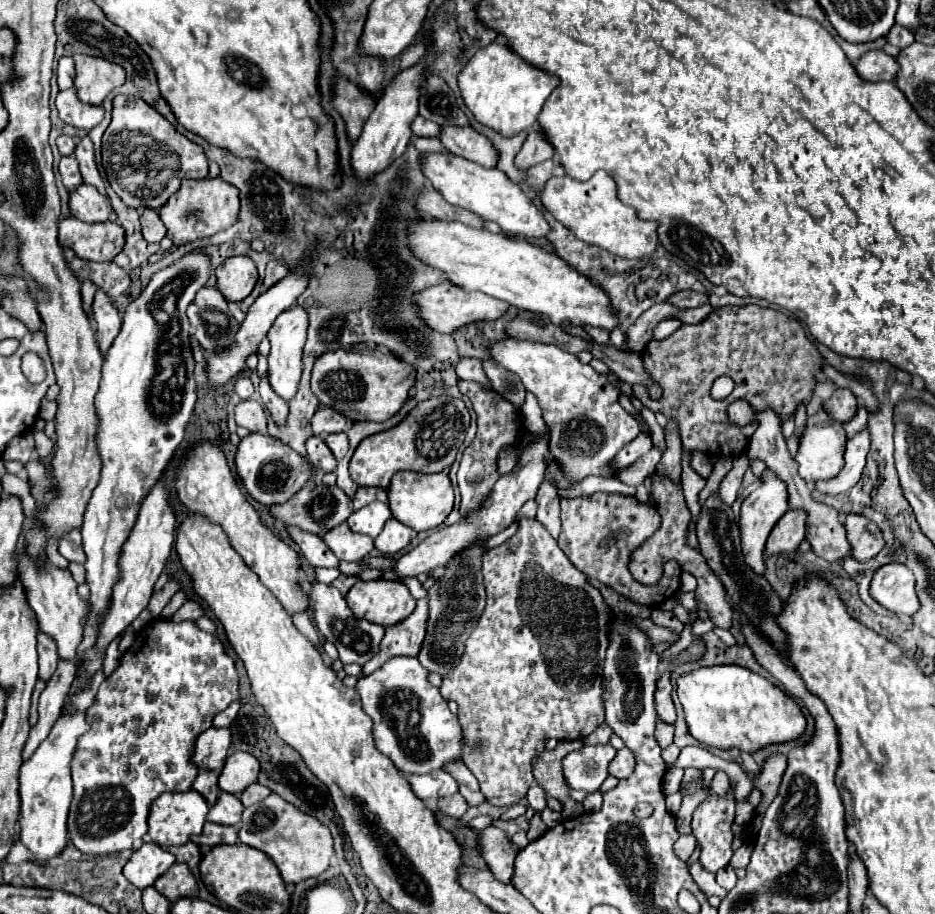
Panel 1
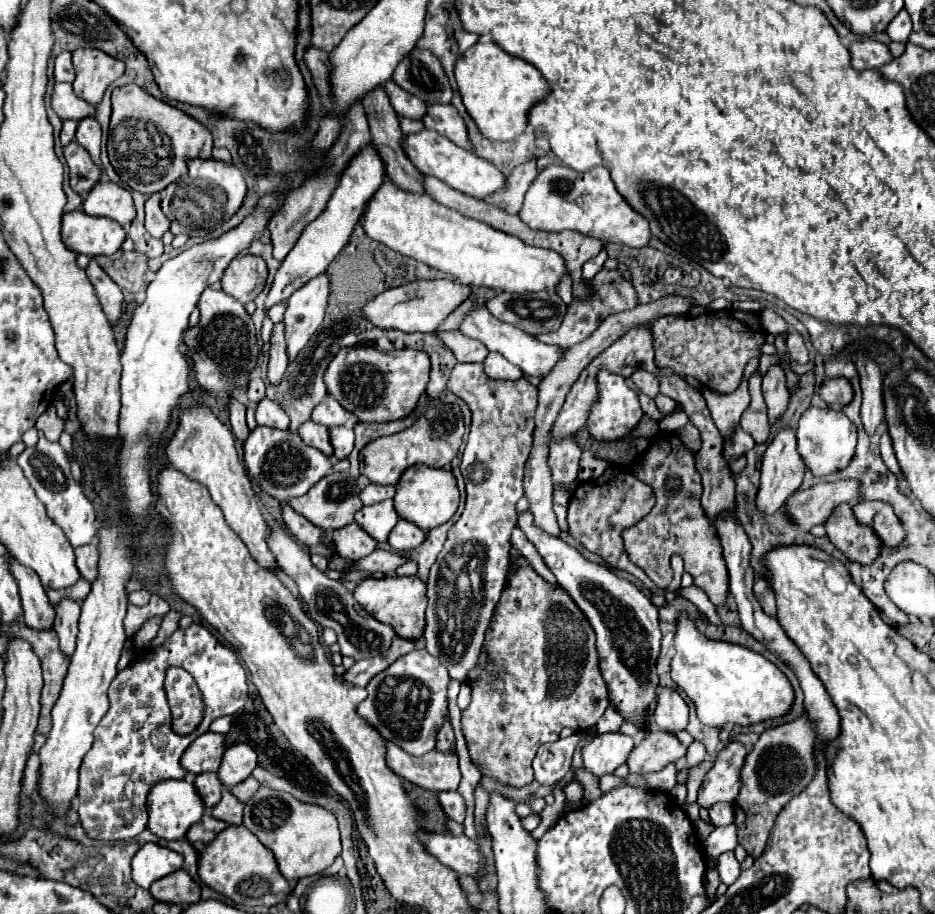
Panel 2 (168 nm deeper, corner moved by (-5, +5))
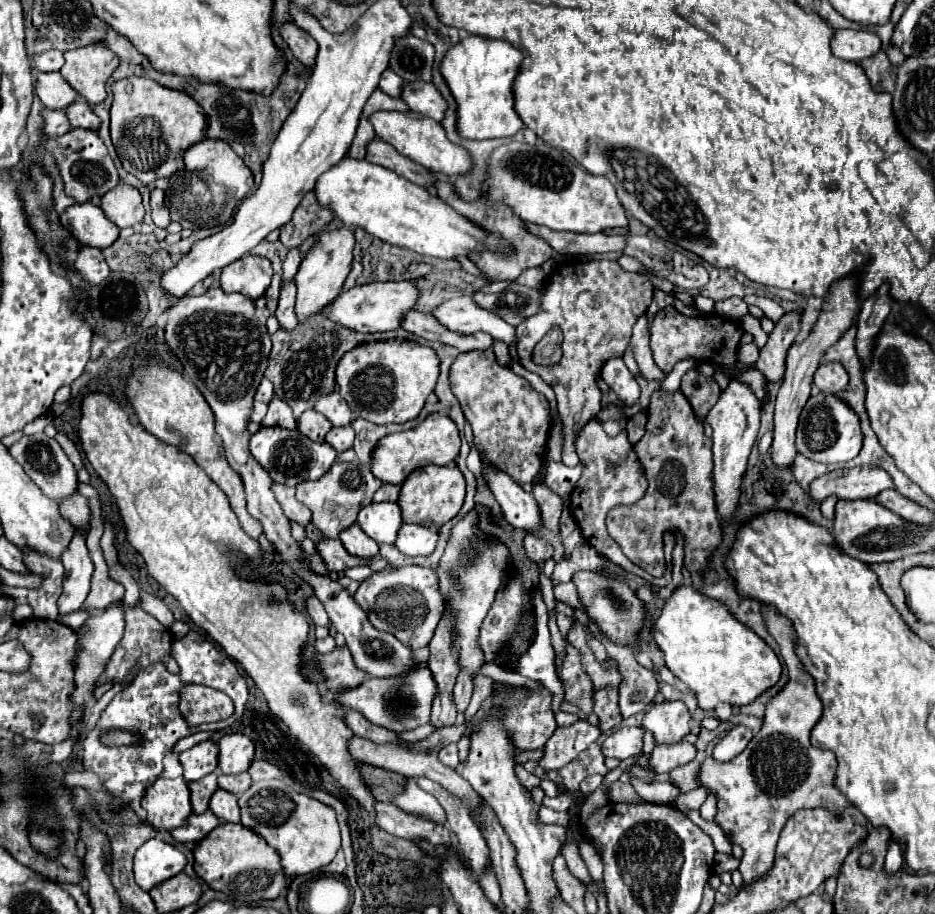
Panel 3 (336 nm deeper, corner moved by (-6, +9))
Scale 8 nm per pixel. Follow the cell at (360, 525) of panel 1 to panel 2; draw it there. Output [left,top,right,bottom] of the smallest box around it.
[356,500,398,542]

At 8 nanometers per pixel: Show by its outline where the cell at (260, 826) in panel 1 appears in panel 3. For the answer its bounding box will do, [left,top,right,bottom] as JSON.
[239,780,341,876]

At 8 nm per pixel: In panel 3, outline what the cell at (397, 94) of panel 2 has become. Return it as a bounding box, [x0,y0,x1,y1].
[379,68,403,96]

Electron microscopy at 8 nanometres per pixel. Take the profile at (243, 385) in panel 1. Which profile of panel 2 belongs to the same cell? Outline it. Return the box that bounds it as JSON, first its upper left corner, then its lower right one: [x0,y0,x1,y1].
[248,378,264,404]

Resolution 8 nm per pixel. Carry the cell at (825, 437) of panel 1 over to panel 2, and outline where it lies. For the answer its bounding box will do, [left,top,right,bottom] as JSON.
[796,408,856,476]

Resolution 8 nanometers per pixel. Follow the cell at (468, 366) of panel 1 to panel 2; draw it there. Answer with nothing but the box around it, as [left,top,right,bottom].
[440,332,488,362]

